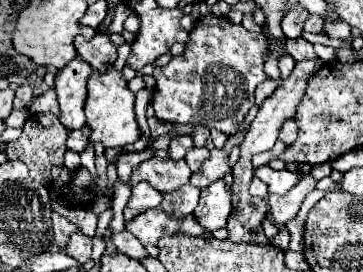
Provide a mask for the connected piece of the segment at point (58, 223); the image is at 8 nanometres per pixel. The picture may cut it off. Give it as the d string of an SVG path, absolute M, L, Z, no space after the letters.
M53 212L53 234L55 234L55 242L57 242L57 246L59 246L61 250L65 248L69 236L71 236L73 232L77 232L77 226L71 224L67 218L63 218L61 214Z

